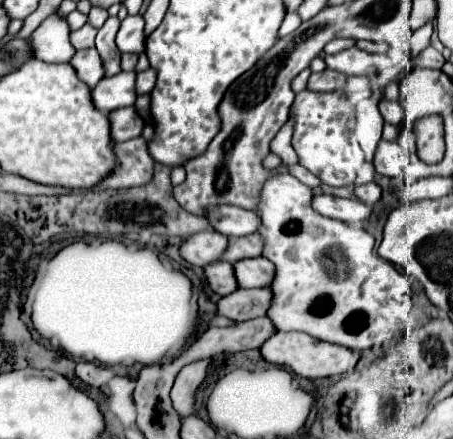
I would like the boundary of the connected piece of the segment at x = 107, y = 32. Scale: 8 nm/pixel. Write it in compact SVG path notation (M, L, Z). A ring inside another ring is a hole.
M109 17L97 33L97 51L105 63L105 73L115 75L121 71L121 51L115 45L115 35L119 31L119 17Z

